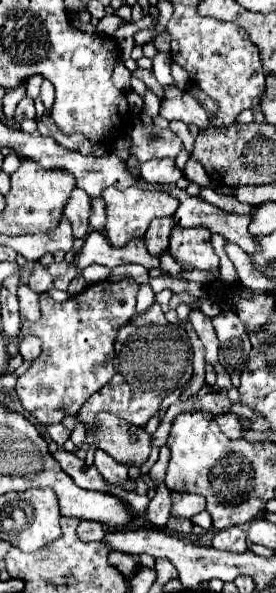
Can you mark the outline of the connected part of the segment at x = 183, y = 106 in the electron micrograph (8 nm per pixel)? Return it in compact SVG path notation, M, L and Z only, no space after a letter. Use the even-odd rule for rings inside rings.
M183 93L181 97L175 97L175 99L163 99L159 115L165 117L167 121L179 119L179 121L183 121L187 125L193 123L201 131L205 131L205 127L209 127L209 119L207 119L205 109L189 93Z

